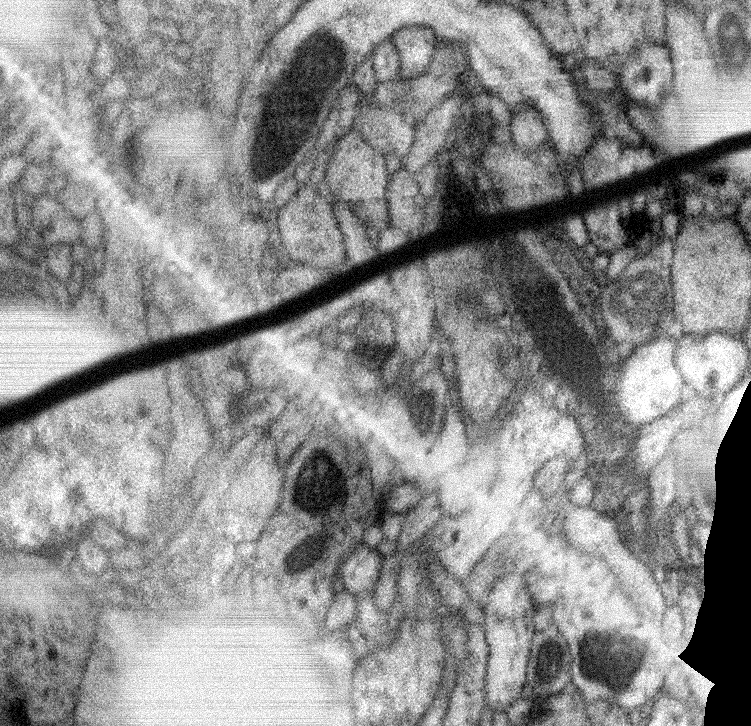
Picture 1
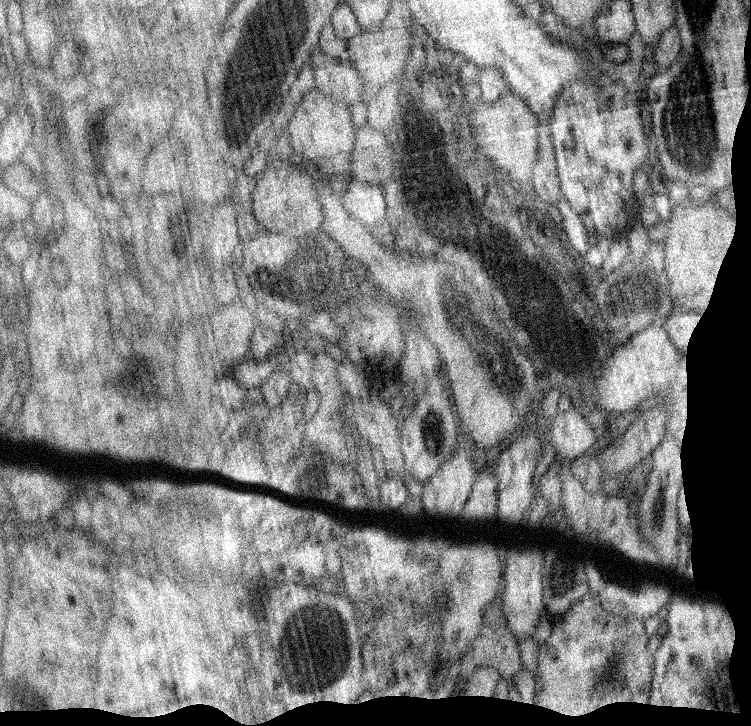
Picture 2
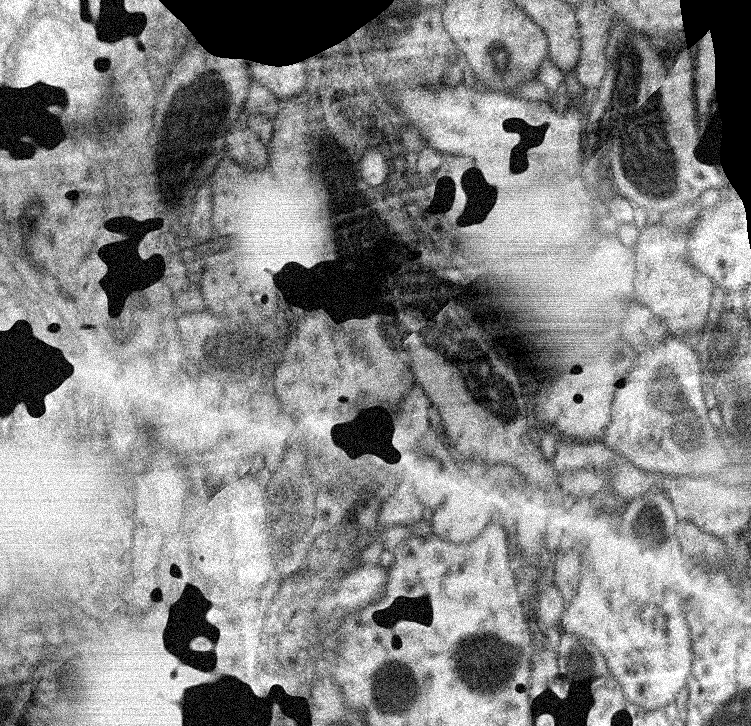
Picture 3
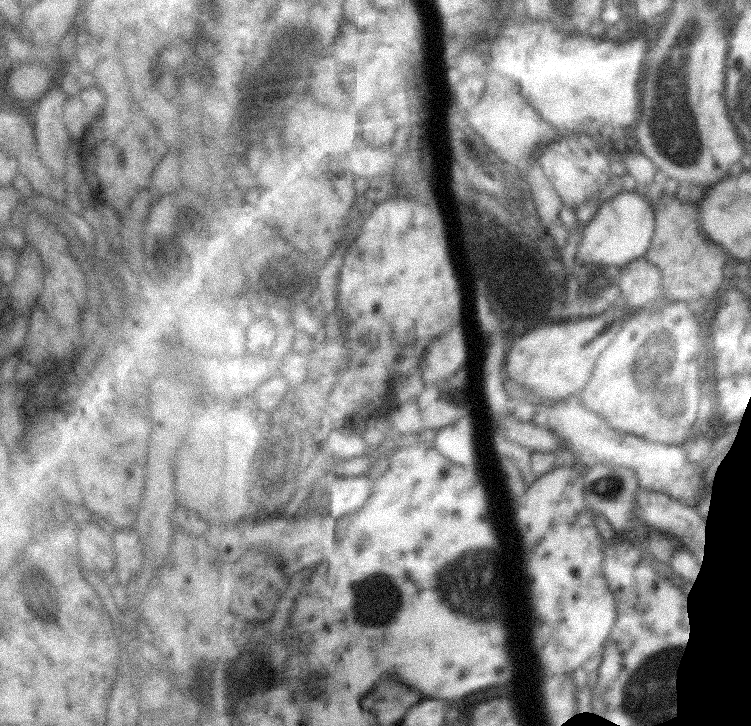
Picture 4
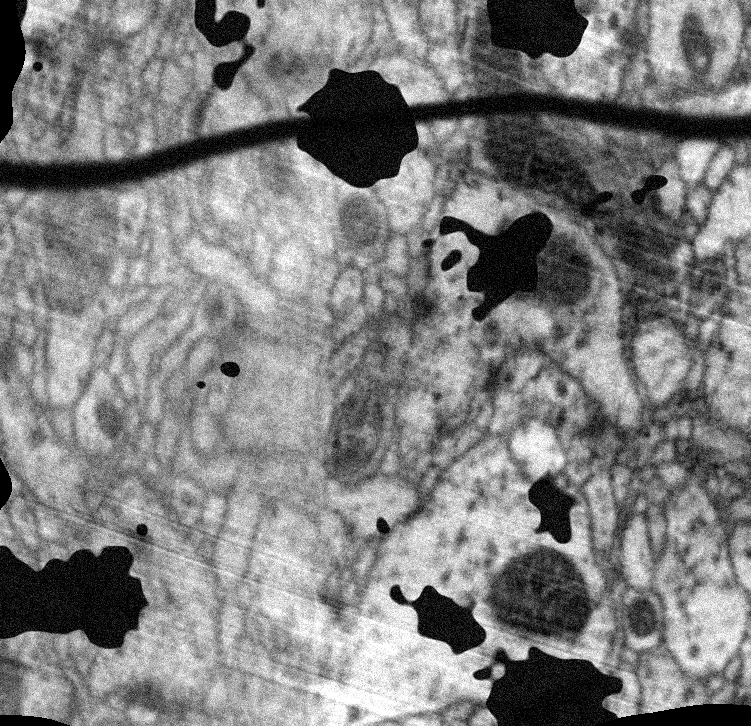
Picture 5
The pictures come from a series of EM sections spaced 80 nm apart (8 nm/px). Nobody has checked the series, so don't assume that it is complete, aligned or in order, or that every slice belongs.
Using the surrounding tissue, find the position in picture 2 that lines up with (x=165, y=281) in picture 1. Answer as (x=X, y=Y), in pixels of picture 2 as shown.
(x=121, y=250)

